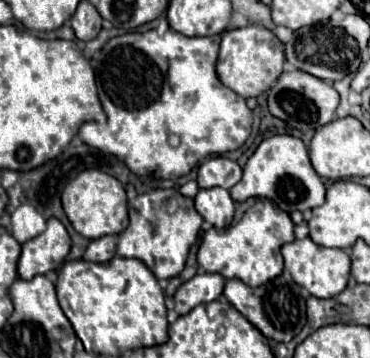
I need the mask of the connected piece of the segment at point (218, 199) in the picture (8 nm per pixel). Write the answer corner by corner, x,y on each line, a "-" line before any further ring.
213,187
213,189
199,189
195,195
195,209
199,215
217,229
227,227
233,221
235,205
227,189

